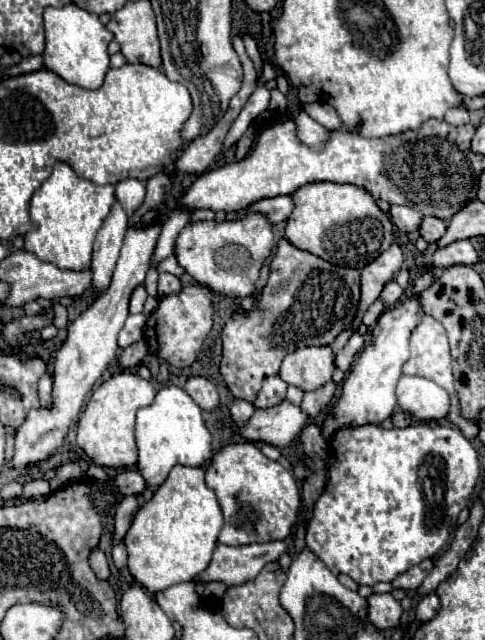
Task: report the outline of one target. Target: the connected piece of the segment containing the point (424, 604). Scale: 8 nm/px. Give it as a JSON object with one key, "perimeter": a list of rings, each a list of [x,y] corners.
{"perimeter":[[[434,593],[428,595],[428,597],[422,597],[418,601],[418,605],[416,605],[416,619],[422,621],[422,623],[430,621],[438,613],[438,609],[440,609],[440,601],[438,601],[438,597]]]}

